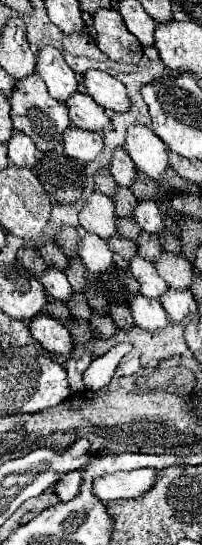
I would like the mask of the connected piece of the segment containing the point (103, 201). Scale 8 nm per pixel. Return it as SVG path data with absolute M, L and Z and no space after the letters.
M93 192L83 210L79 210L79 224L101 238L113 236L115 230L115 206L109 196L101 192Z

